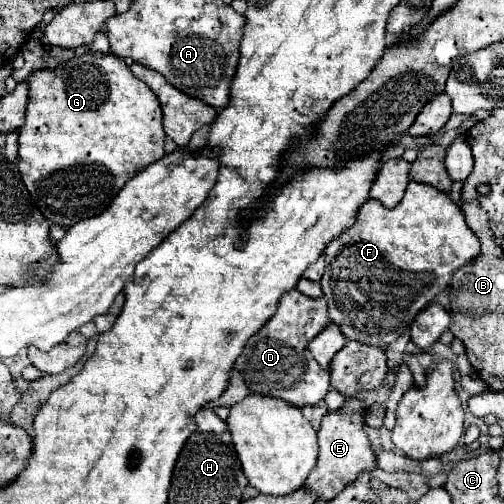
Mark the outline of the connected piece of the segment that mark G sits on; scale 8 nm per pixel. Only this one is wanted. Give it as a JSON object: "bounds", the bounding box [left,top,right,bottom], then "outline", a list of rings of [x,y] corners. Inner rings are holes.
{"bounds":[19,52,165,228],"outline":[[[87,52],[71,58],[65,66],[51,72],[49,68],[29,74],[29,102],[25,124],[19,132],[19,170],[21,178],[33,194],[39,210],[49,222],[63,228],[73,226],[81,218],[99,214],[113,202],[123,182],[137,170],[165,156],[163,112],[157,96],[133,76],[129,64],[115,54]]]}

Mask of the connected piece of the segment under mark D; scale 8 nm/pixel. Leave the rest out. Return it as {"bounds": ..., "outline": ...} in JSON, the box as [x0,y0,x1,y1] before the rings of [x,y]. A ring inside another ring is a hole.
{"bounds":[235,288,331,406],"outline":[[[297,288],[281,296],[277,312],[269,318],[263,328],[249,338],[241,358],[235,362],[235,370],[247,382],[251,394],[281,398],[293,406],[317,404],[325,398],[331,388],[329,372],[321,370],[317,360],[309,352],[309,342],[331,324],[325,298],[309,298]]]}

